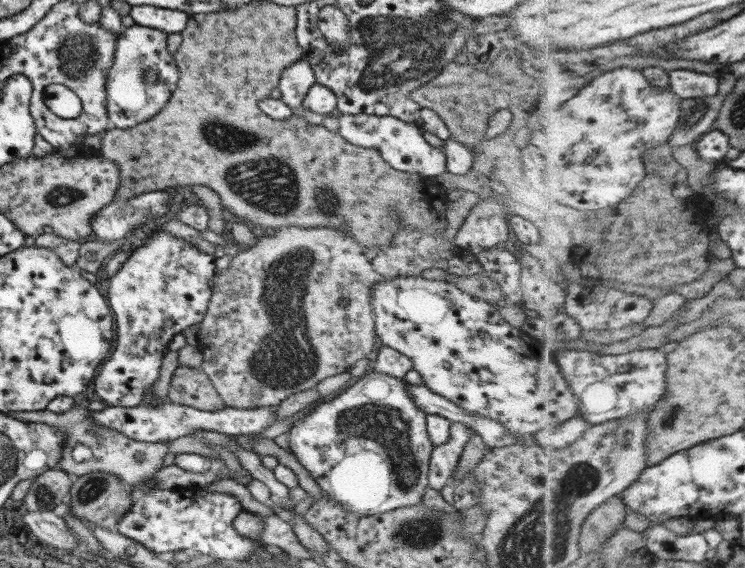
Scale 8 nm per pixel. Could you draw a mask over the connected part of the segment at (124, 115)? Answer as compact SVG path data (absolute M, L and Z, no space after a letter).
M132 25L116 39L114 64L108 69L106 87L107 115L111 125L128 129L156 116L170 100L179 81L175 58L168 52L168 33L160 29Z

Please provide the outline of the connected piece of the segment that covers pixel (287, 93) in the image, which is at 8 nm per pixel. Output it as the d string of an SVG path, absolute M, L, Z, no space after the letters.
M303 58L294 64L289 64L280 73L278 90L281 101L294 111L301 110L301 104L306 93L316 83L316 77L310 63Z

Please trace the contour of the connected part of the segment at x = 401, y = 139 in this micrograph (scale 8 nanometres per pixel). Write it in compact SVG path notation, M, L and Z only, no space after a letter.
M360 113L357 117L339 117L338 133L349 143L355 144L357 147L370 148L377 151L379 155L396 170L405 173L416 173L423 177L431 178L444 174L447 171L447 158L444 152L436 147L432 147L423 136L423 131L415 124L405 123L403 120L389 116L376 116Z

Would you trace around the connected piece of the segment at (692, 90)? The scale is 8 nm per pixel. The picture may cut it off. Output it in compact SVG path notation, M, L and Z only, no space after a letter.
M678 65L671 72L673 91L682 99L716 96L721 91L719 76L685 69Z

